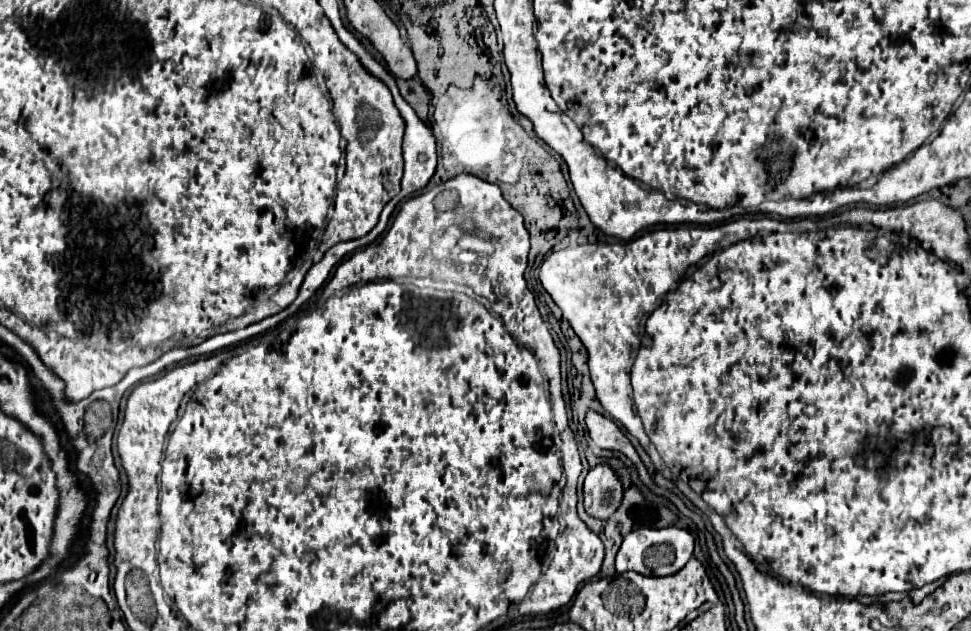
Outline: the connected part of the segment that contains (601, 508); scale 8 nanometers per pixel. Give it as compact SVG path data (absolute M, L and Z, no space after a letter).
M600 464L592 468L584 480L584 508L590 516L608 520L622 502L622 484L616 474Z

